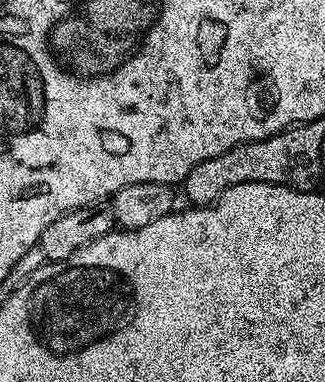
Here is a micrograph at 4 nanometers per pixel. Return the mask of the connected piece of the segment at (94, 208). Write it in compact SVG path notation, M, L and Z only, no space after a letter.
M142 182L133 183L132 186L124 187L121 191L115 193L112 203L99 202L97 204L89 204L83 208L73 208L64 214L60 214L60 218L56 218L56 222L52 222L52 226L48 226L48 230L44 230L44 234L39 238L37 247L42 249L42 255L47 261L63 260L66 256L71 256L76 250L80 250L84 245L90 244L96 238L100 238L104 233L111 231L115 227L114 212L125 229L139 228L146 226L156 219L168 215L175 209L176 200L175 187L171 184L158 182Z

